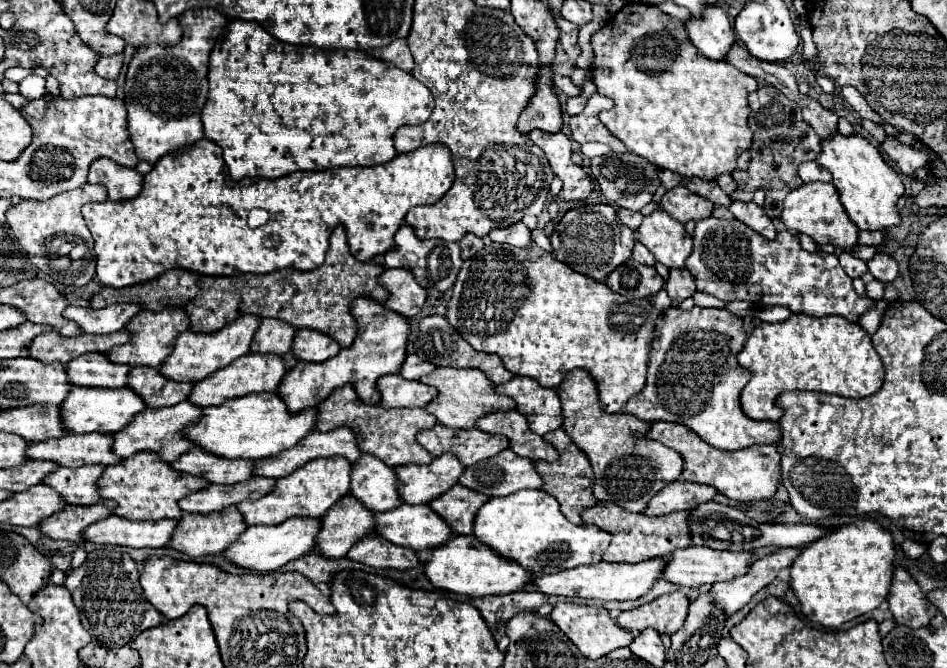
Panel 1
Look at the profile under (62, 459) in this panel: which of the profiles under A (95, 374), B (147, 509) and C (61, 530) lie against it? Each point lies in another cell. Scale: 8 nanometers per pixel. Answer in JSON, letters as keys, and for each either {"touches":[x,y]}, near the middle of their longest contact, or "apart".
{"A":"apart","B":{"touches":[114,463]},"C":"apart"}

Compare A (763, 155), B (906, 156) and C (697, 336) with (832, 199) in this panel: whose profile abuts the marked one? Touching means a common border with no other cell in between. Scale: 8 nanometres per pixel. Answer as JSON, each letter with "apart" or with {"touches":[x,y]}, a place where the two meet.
{"A":{"touches":[786,196]},"B":"apart","C":"apart"}

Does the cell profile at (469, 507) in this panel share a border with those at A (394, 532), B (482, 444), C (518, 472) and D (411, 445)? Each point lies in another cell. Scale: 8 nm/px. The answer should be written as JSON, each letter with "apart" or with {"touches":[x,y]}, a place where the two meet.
{"A":{"touches":[440,518]},"B":"apart","C":{"touches":[474,490]},"D":"apart"}

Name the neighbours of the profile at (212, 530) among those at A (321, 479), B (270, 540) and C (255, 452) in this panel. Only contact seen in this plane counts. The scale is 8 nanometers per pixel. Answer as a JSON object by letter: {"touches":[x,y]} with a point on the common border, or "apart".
{"A":{"touches":[241,515]},"B":{"touches":[235,540]},"C":"apart"}

